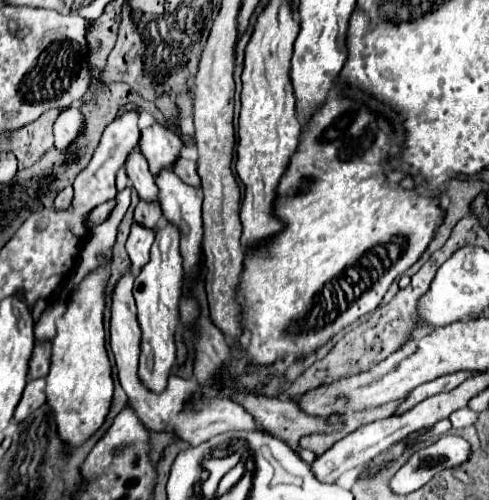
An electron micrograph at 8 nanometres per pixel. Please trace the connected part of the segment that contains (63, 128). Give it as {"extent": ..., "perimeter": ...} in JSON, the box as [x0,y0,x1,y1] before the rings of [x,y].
{"extent":[53,105,81,151],"perimeter":[[[69,105],[57,115],[53,123],[53,135],[55,135],[57,149],[65,151],[65,147],[77,137],[77,131],[81,131],[81,113],[77,107]]]}

